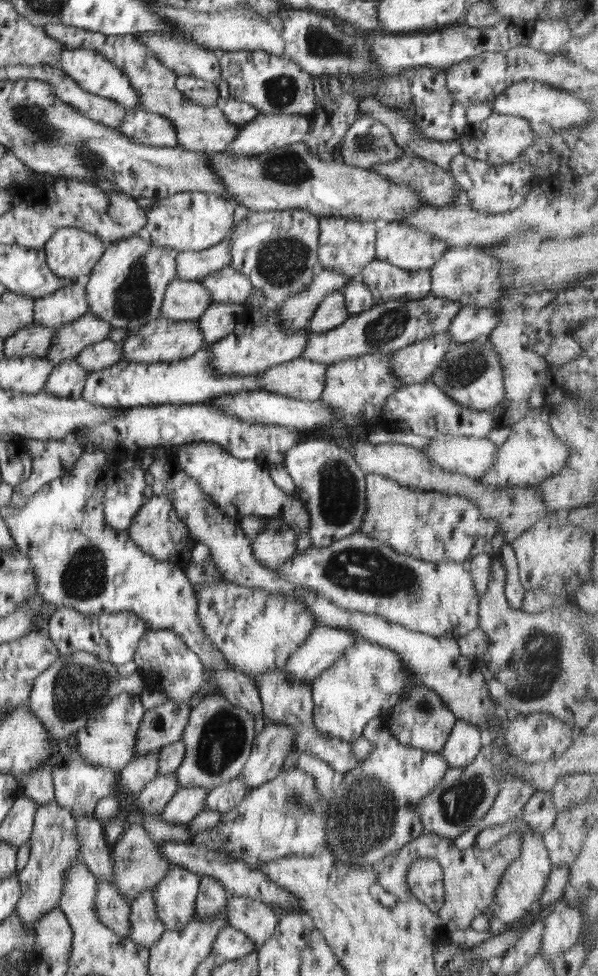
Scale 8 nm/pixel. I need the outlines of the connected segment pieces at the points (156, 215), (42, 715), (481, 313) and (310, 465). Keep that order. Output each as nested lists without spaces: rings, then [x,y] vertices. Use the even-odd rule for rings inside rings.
[[[180,191],[158,199],[147,212],[147,223],[143,234],[158,248],[174,248],[178,252],[206,250],[229,238],[234,222],[234,209],[238,204],[224,198],[222,195],[205,193],[204,191]]]
[[[89,652],[75,653],[57,657],[57,659],[36,677],[28,705],[32,714],[44,724],[50,742],[68,740],[68,738],[84,729],[90,719],[98,716],[100,711],[121,692],[140,695],[146,691],[144,679],[138,672],[124,676],[117,666]]]
[[[466,306],[460,308],[447,331],[454,345],[464,344],[486,338],[498,323],[498,314],[491,308]]]
[[[326,440],[300,442],[288,450],[283,465],[295,484],[293,495],[301,500],[310,515],[309,534],[314,547],[330,546],[333,542],[361,529],[366,515],[366,474],[356,462],[352,453]]]

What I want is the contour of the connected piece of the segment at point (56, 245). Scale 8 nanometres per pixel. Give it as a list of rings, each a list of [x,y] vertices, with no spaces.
[[[68,226],[56,231],[42,250],[44,251],[48,267],[56,277],[76,282],[80,276],[88,276],[92,273],[95,264],[102,259],[106,244],[102,243],[100,238],[95,235],[74,226]]]

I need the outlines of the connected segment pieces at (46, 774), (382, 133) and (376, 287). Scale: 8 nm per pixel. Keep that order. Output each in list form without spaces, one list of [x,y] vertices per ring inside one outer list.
[[[50,759],[46,761],[46,767],[38,767],[32,773],[16,779],[16,786],[24,796],[37,804],[50,804],[55,801],[54,781],[52,781],[52,771]]]
[[[362,114],[361,118],[357,117],[341,140],[341,158],[348,166],[372,170],[381,162],[398,160],[405,155],[405,150],[395,142],[394,135],[388,126],[368,114]]]
[[[375,259],[360,274],[371,290],[374,305],[389,301],[420,300],[431,292],[429,270],[408,271]]]

